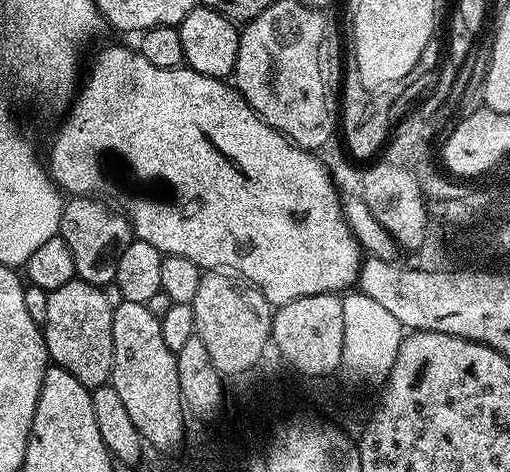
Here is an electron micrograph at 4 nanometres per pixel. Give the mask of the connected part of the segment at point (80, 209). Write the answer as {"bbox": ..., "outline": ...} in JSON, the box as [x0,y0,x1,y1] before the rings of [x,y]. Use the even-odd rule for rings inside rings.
{"bbox":[60,197,135,287],"outline":[[[73,197],[61,216],[60,236],[71,247],[77,277],[80,280],[104,287],[116,282],[116,259],[135,240],[133,227],[124,212],[115,210],[97,197]],[[117,212],[117,213],[116,213]]]}

